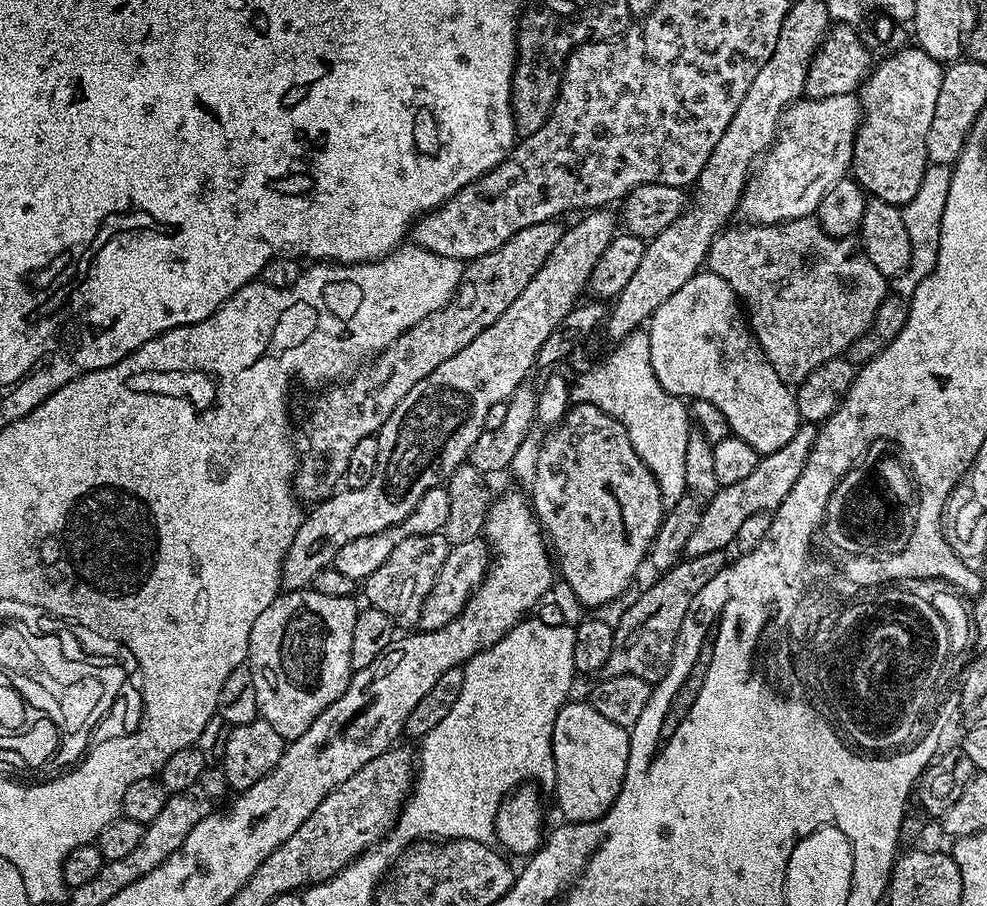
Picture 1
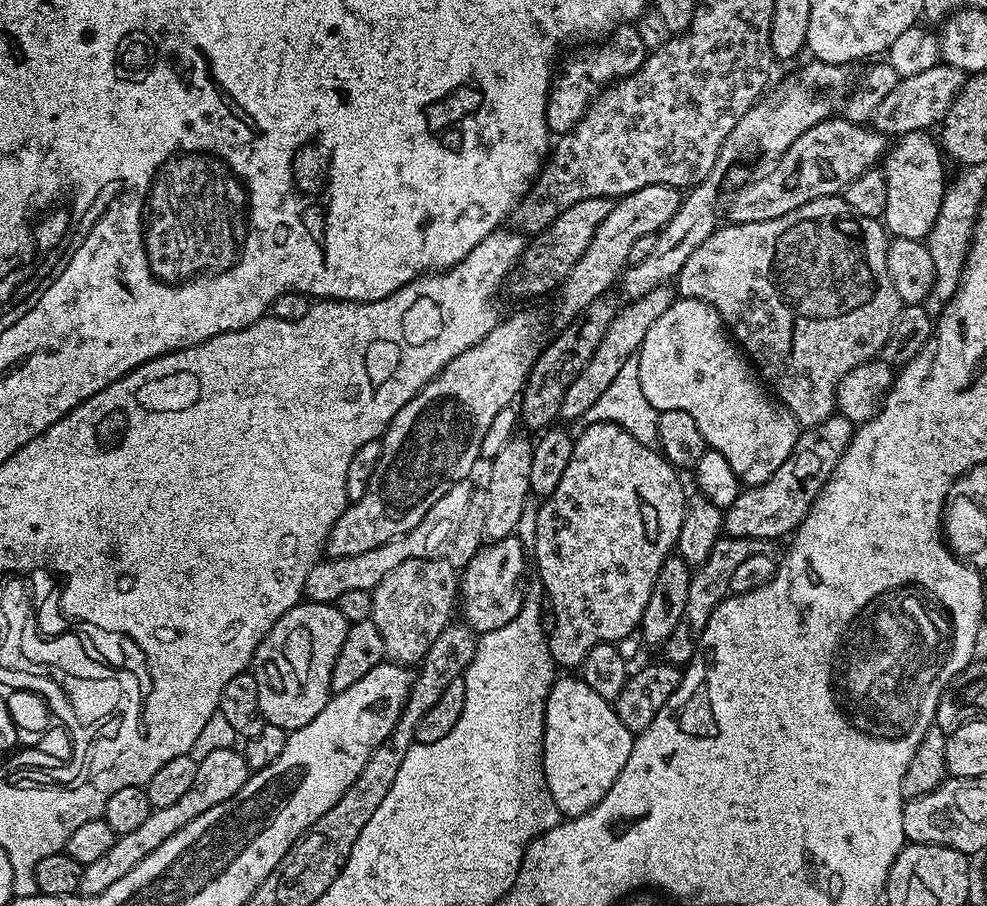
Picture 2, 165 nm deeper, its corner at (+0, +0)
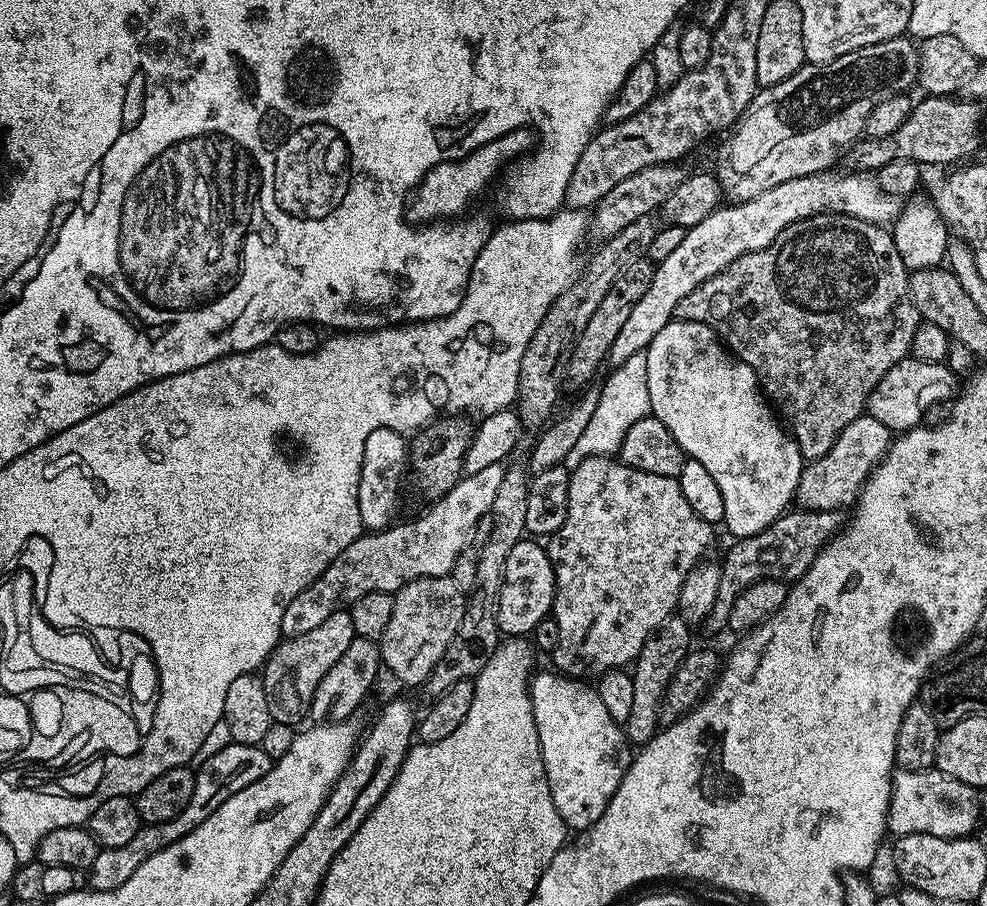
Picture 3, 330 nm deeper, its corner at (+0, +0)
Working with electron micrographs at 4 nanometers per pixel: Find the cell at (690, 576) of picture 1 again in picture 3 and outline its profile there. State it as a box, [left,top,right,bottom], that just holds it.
[702,511,832,636]

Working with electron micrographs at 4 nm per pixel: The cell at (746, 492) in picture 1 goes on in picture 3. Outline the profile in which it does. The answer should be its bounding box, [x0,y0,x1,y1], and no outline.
[794,414,893,512]

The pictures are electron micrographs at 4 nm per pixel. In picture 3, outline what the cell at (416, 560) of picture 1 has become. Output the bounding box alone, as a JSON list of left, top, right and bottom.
[378,575,465,685]

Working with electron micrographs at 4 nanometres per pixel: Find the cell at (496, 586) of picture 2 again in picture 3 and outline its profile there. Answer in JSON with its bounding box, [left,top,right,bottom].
[496,538,556,638]

